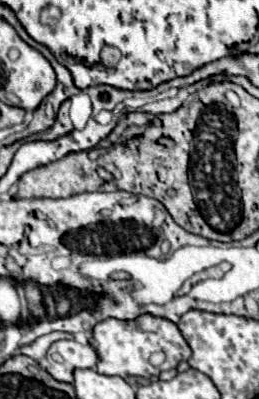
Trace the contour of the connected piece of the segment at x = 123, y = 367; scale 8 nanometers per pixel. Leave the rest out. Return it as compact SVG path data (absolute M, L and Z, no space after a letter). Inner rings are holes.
M141 316L137 320L105 320L93 328L93 338L97 342L97 352L99 352L99 364L97 372L107 374L107 376L141 376L141 378L151 378L157 376L159 372L177 368L179 362L189 360L191 348L187 348L187 342L183 340L179 328L163 318L153 318L153 316ZM153 352L165 352L167 360L161 366L153 366L149 362L149 356Z

